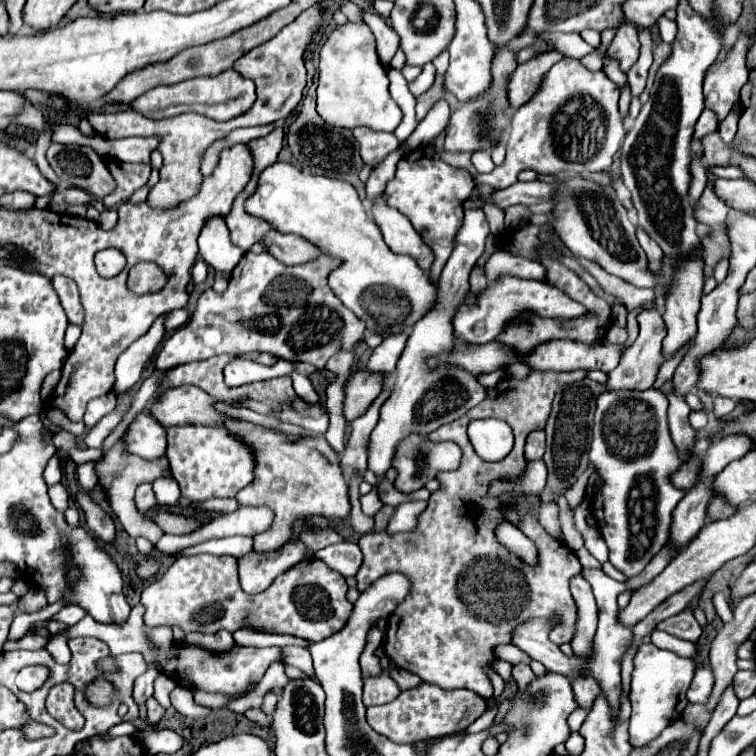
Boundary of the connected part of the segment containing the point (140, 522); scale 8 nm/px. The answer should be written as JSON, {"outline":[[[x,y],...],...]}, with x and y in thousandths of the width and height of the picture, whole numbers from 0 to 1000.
{"outline":[[[149,589],[144,594],[144,599],[136,604],[136,610],[131,610],[126,615],[126,628],[131,634],[131,642],[136,644],[139,649],[139,657],[142,657],[142,665],[144,671],[149,673],[152,684],[160,689],[160,694],[165,697],[165,702],[173,708],[173,710],[194,710],[202,721],[210,716],[217,706],[216,702],[202,690],[190,685],[181,676],[181,671],[177,664],[179,647],[181,642],[187,639],[202,639],[202,634],[213,631],[218,623],[224,620],[224,612],[221,607],[210,607],[210,610],[189,610],[187,604],[163,604],[163,599],[157,599],[157,589]]]}

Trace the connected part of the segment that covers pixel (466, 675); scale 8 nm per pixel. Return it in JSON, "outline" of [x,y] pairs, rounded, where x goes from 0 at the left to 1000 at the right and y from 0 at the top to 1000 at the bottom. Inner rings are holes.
{"outline":[[[702,491],[694,504],[660,504],[657,512],[644,517],[644,530],[639,530],[634,538],[626,538],[612,552],[567,573],[570,583],[602,583],[612,597],[612,607],[604,623],[581,626],[578,634],[583,647],[567,657],[565,673],[552,687],[552,700],[522,708],[515,708],[512,702],[488,702],[475,710],[475,724],[483,742],[470,761],[475,784],[480,784],[491,769],[499,769],[504,761],[520,755],[538,758],[544,769],[541,787],[512,819],[507,858],[525,882],[544,888],[560,901],[570,901],[581,909],[618,909],[647,925],[652,909],[639,882],[649,880],[652,856],[657,851],[673,851],[673,840],[681,827],[700,816],[737,816],[737,827],[729,832],[726,845],[737,853],[755,848],[755,832],[761,829],[761,798],[753,784],[753,763],[769,758],[771,753],[761,737],[761,729],[745,716],[726,710],[700,679],[687,692],[687,700],[694,700],[694,708],[708,716],[716,742],[708,747],[708,753],[697,753],[697,747],[692,747],[684,737],[676,737],[676,731],[671,731],[671,726],[665,726],[652,708],[655,689],[665,689],[665,671],[673,660],[644,657],[644,642],[649,634],[681,631],[692,623],[694,578],[708,567],[718,567],[737,512],[771,499],[774,491]],[[639,552],[663,554],[679,567],[681,589],[665,610],[647,612],[634,607],[618,581],[620,557]],[[612,779],[628,779],[631,784],[628,790],[615,792]],[[636,811],[657,811],[657,821],[652,824],[652,819]]]}

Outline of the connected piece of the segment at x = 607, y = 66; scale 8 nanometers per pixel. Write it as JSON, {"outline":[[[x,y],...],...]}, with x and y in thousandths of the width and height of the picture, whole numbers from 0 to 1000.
{"outline":[[[803,67],[798,70],[798,94],[800,94],[800,99],[803,99],[808,107],[813,107],[819,115],[824,115],[824,112],[829,110],[829,99],[819,91],[819,81],[811,78]]]}

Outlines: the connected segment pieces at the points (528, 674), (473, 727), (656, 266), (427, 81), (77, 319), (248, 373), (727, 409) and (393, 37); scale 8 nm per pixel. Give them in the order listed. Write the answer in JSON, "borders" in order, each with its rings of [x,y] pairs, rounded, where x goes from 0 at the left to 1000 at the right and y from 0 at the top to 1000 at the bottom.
{"borders":[[[[684,877],[684,880],[679,880],[679,896],[681,896],[684,906],[692,909],[692,906],[697,906],[697,901],[702,901],[702,896],[708,896],[708,893],[705,893],[705,888],[700,885],[700,880]]],[[[657,930],[644,933],[644,938],[636,943],[636,948],[634,948],[628,956],[623,956],[623,959],[618,962],[618,967],[615,967],[615,970],[631,970],[631,967],[636,967],[636,964],[642,964],[642,962],[652,959],[652,951],[655,951],[655,946],[657,946],[657,938],[660,938],[660,933],[657,933]]],[[[848,303],[843,306],[843,316],[851,327],[851,332],[856,335],[856,345],[858,345],[858,356],[864,361],[872,361],[874,356],[874,348],[877,348],[877,332],[872,329],[872,324],[866,324],[866,319],[858,319],[856,308],[848,308]]],[[[573,83],[560,86],[557,99],[554,99],[549,107],[544,107],[544,110],[541,110],[541,120],[544,120],[549,128],[552,128],[552,126],[557,126],[557,123],[562,123],[562,120],[570,115],[573,102],[575,102],[575,89],[573,89]]],[[[73,364],[67,372],[70,372],[70,380],[81,396],[81,403],[86,409],[91,425],[99,430],[107,430],[110,427],[110,406],[104,403],[104,385],[102,385],[99,372],[94,372],[91,366],[83,366],[83,364]]],[[[313,472],[308,478],[303,478],[295,488],[298,496],[298,507],[303,512],[316,512],[324,507],[335,507],[335,504],[351,504],[366,496],[385,496],[390,491],[388,478],[366,478],[364,483],[345,483],[340,478],[332,475],[321,475]]],[[[946,525],[943,528],[943,536],[946,536],[946,552],[948,554],[956,554],[956,552],[962,552],[967,544],[970,544],[970,538],[972,538],[972,530],[970,528],[956,528],[956,525]]],[[[480,15],[478,17],[478,25],[480,30],[493,41],[496,52],[499,52],[499,73],[504,78],[504,83],[509,89],[515,89],[515,81],[520,78],[522,67],[528,65],[528,49],[525,44],[512,33],[509,25],[504,25],[499,17],[488,17],[488,15]]]]}

